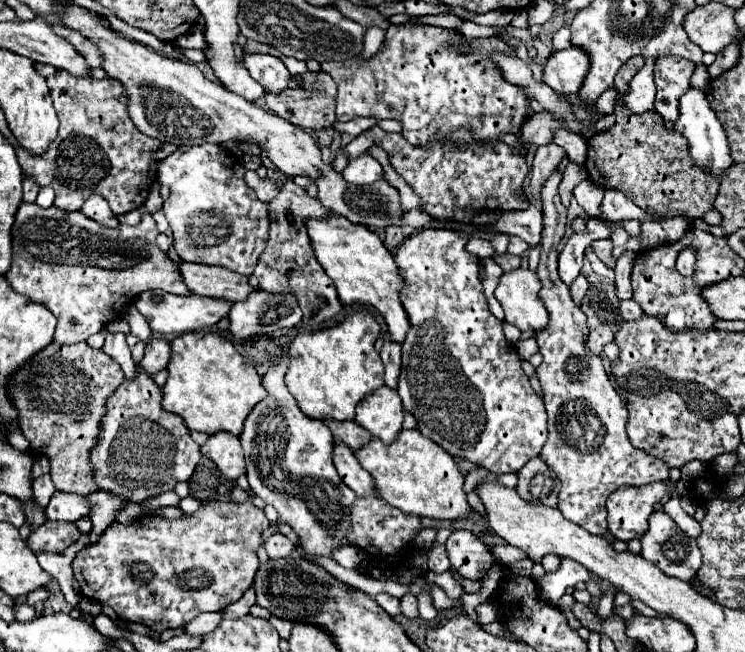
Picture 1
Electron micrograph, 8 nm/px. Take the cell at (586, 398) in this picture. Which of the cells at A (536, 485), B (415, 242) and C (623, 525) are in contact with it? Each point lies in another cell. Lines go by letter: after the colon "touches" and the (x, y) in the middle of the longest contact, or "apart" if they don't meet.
A: touches (553, 471)
B: touches (546, 424)
C: touches (625, 486)

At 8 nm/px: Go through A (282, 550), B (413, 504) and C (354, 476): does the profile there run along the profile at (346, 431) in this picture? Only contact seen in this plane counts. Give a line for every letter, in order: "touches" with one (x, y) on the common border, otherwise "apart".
A: apart
B: touches (364, 445)
C: touches (345, 444)

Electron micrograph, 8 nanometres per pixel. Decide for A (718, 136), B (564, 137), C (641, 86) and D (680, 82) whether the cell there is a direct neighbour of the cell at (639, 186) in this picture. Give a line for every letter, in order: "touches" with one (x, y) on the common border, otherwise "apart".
A: touches (692, 157)
B: touches (586, 152)
C: touches (631, 109)
D: touches (660, 115)

